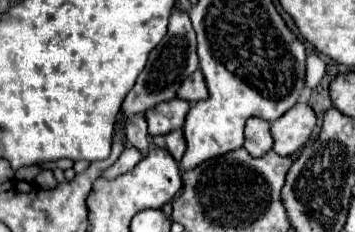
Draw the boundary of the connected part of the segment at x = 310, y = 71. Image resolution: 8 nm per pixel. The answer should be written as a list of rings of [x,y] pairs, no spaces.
[[[310,55],[306,59],[306,89],[314,89],[320,83],[320,79],[324,75],[324,69],[326,69],[326,65],[320,57]]]

